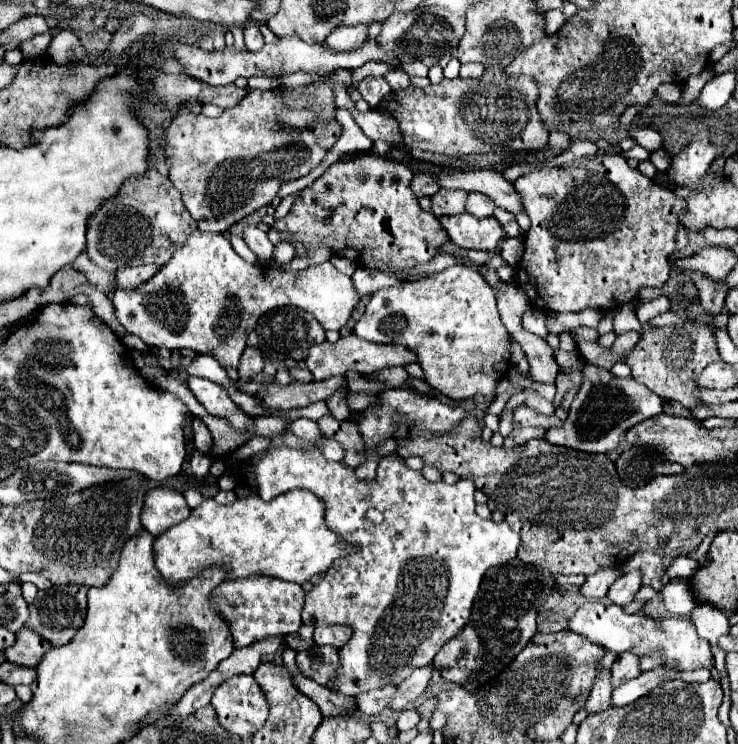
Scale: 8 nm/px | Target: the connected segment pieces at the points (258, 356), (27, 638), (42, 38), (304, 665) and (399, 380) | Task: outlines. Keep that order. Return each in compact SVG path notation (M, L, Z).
M246 347L244 353L242 353L242 359L240 359L240 381L238 385L244 385L248 377L252 377L254 373L262 371L264 367L264 359L262 359L262 353L258 347Z
M22 627L16 633L16 643L12 647L8 647L4 651L4 655L6 655L6 661L26 665L26 667L36 667L40 663L42 655L50 647L52 645L46 639L42 639L36 631L28 629L28 627Z
M46 33L46 35L38 35L38 37L30 39L30 41L24 41L20 51L22 51L22 55L24 55L26 59L30 59L30 57L40 57L40 55L46 53L50 39L52 39L50 33Z
M314 645L308 651L296 655L296 665L304 677L324 683L324 687L336 687L340 671L340 653L336 647L318 647Z
M392 367L390 371L380 371L376 373L378 381L388 385L388 387L402 387L406 385L406 379L408 379L408 373L402 369L402 367Z

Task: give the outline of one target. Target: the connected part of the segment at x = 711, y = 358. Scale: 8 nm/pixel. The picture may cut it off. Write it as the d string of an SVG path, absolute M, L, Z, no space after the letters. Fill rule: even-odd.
M686 321L682 325L674 325L674 329L670 329L670 325L646 329L636 347L622 355L620 361L632 369L632 379L644 383L664 401L678 401L686 409L692 409L700 403L696 399L696 383L692 383L692 379L706 365L720 361L720 357L714 343L714 329L708 323Z

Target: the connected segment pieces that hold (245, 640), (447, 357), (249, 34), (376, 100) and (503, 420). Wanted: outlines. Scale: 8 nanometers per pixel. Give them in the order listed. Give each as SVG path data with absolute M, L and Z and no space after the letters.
M250 575L246 579L220 583L218 591L214 591L214 601L214 607L224 615L224 619L228 619L234 649L248 647L268 635L296 633L302 625L300 611L304 605L304 589L298 583L288 583L266 575Z
M452 265L430 277L418 281L404 281L394 287L376 291L370 297L362 319L356 323L354 333L366 341L396 343L414 351L416 361L422 367L430 367L430 371L424 371L426 383L430 383L434 389L438 389L440 393L444 393L454 401L470 399L478 393L494 401L496 385L512 365L510 359L514 339L502 325L502 319L496 309L496 297L492 295L488 283L484 283L482 275L478 271L470 271L470 267L464 265Z
M248 23L244 27L244 41L246 41L246 49L250 49L250 51L256 51L256 49L260 49L264 45L262 33L258 31L256 23Z
M366 77L366 79L362 79L360 85L358 85L358 91L360 91L362 99L372 109L376 109L380 103L384 103L392 93L392 89L388 87L384 77Z
M504 409L500 413L500 435L506 437L514 427L516 427L516 423L514 423L514 409Z

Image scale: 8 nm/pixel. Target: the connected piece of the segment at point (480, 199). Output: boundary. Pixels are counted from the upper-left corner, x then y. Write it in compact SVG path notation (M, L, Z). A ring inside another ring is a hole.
M470 193L468 195L468 213L472 213L474 217L492 217L494 213L494 201L488 199L486 195L480 195L480 193Z

